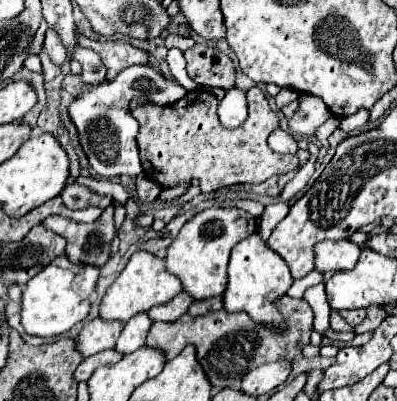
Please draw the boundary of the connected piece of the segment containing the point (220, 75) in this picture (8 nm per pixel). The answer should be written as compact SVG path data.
M195 44L185 50L187 74L201 86L211 88L233 88L235 86L235 64L211 44Z

